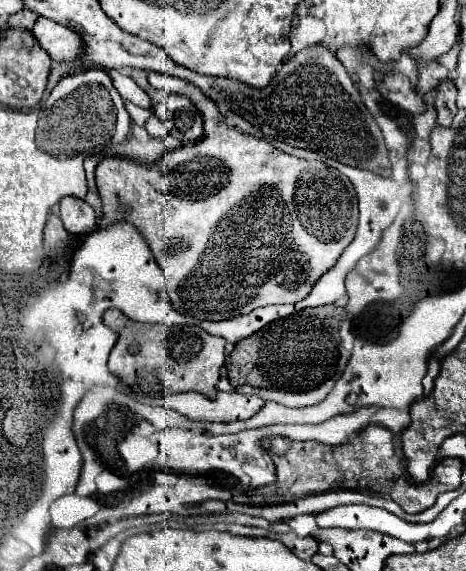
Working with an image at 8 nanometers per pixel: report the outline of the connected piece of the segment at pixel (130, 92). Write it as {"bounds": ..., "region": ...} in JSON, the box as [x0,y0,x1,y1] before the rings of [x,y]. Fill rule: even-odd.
{"bounds":[108,70,152,108],"region":[[[108,70],[108,74],[112,76],[114,86],[116,86],[116,90],[120,92],[120,96],[122,96],[124,100],[130,100],[130,102],[134,102],[134,104],[140,106],[140,108],[150,108],[150,106],[152,106],[150,96],[146,94],[146,90],[142,90],[132,78],[120,74],[118,70]]]}

